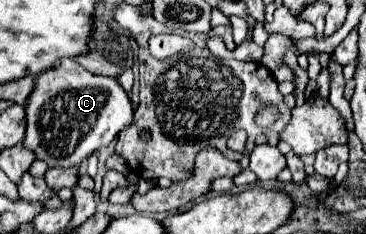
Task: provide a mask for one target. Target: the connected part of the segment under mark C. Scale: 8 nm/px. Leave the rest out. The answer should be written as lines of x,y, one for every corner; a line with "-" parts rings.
63,59
57,67
51,71
45,71
37,75
35,87
25,103
25,121
27,131
23,145
37,155
37,159
45,161
49,167
79,167
83,159
97,153
101,147
107,147
123,129
127,129
133,123
133,105
127,97
127,93
121,89
117,79
93,75
87,69
83,69
73,59

